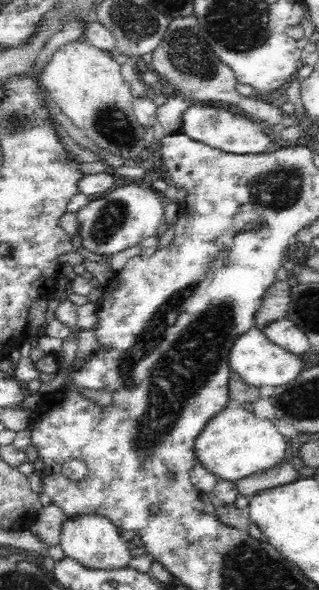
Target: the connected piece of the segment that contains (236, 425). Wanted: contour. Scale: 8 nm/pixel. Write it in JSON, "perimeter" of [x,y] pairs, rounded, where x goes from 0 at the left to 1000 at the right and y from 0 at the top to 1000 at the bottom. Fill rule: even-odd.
{"perimeter":[[[712,686],[693,700],[680,700],[643,727],[630,731],[611,751],[614,781],[630,783],[655,800],[683,810],[734,815],[781,810],[812,798],[868,792],[887,785],[897,771],[897,747],[868,731],[859,714],[812,708],[777,697],[765,686],[724,690]]]}

